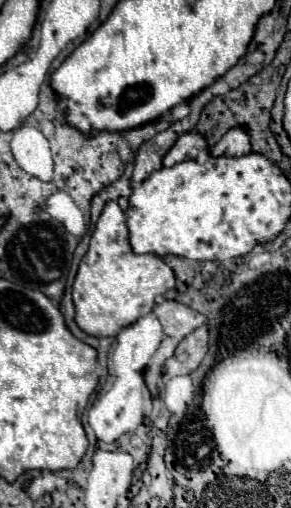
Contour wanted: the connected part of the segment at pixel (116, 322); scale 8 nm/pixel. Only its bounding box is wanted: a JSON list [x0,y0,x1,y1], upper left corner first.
[73,202,175,336]

